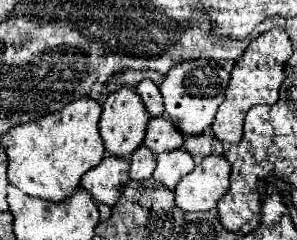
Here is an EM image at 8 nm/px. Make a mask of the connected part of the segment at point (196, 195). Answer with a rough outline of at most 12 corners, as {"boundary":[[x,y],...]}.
{"boundary":[[206,156],[176,186],[176,206],[214,210],[230,188],[224,156]]}

